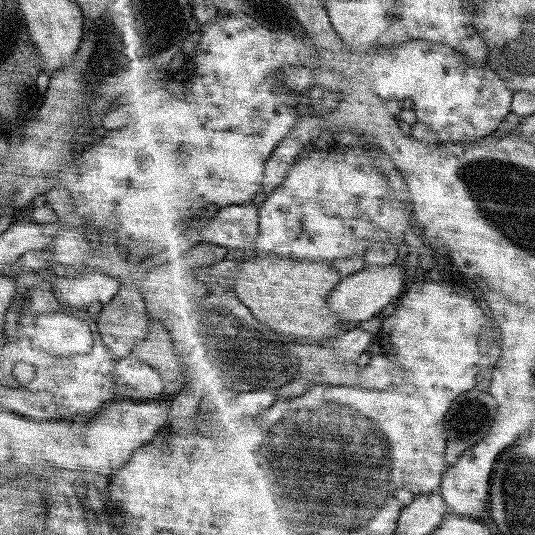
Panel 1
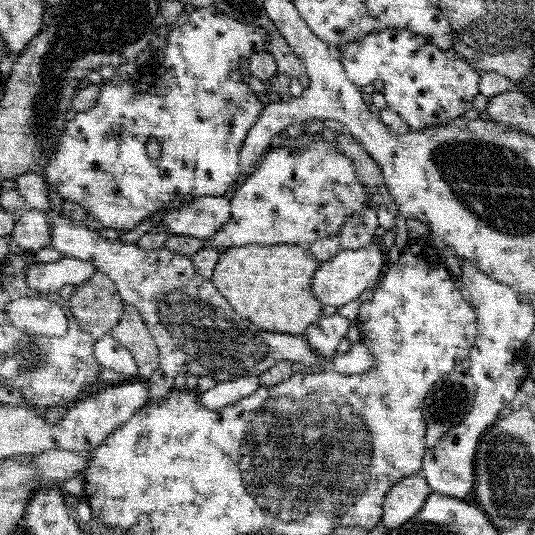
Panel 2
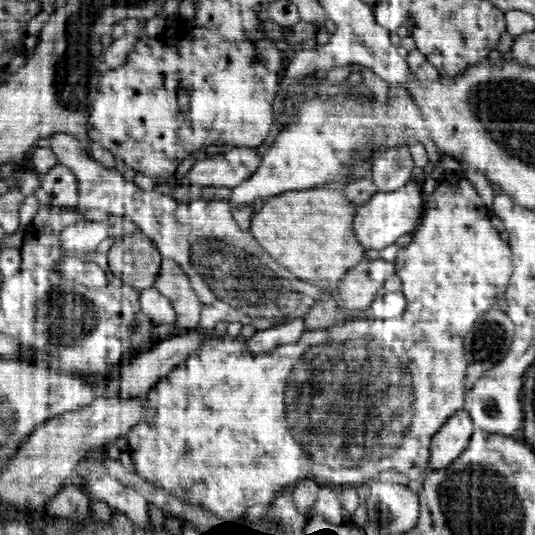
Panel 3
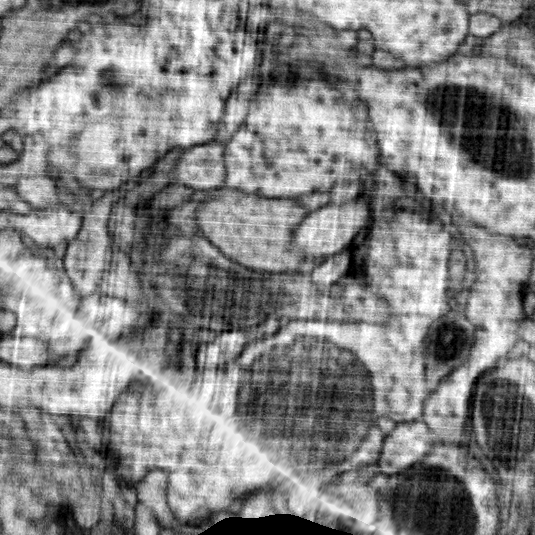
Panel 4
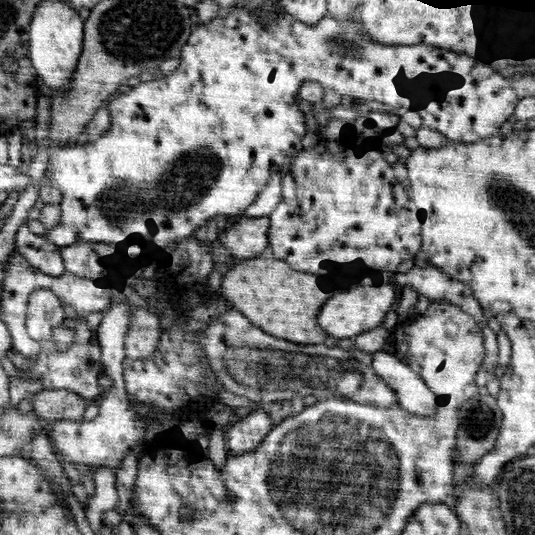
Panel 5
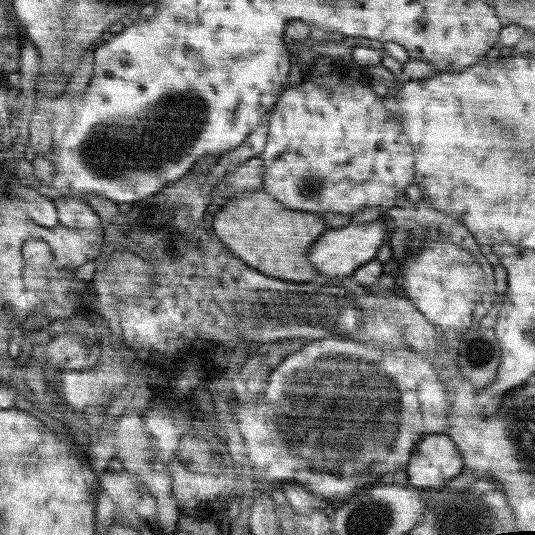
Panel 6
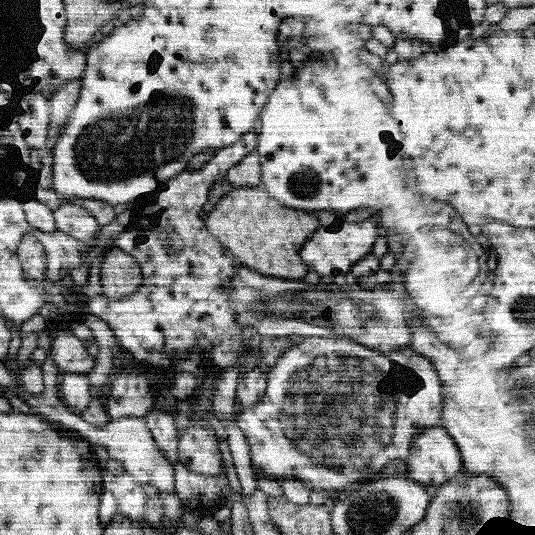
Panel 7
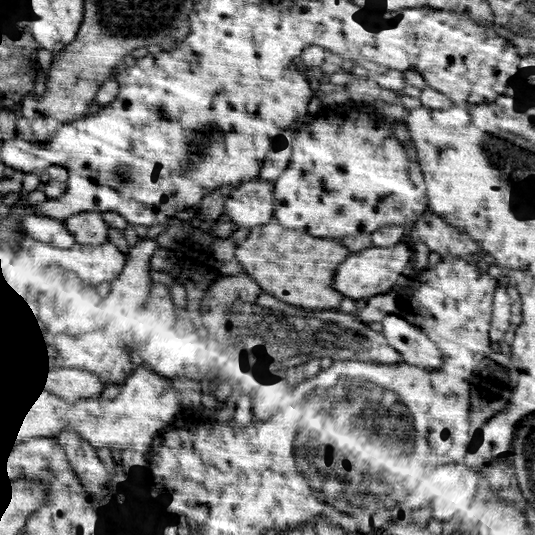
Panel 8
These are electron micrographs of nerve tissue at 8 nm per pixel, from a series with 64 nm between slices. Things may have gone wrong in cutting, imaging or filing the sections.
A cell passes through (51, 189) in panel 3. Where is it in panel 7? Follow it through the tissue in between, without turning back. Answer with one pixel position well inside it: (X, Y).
(72, 219)

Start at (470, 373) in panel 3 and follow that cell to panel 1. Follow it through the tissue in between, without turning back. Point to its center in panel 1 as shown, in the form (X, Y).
(470, 418)

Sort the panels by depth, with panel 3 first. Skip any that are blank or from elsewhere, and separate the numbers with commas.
3, 2, 1, 4, 8, 5, 6, 7

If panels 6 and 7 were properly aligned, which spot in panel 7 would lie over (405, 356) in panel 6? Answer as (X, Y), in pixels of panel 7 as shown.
(403, 351)

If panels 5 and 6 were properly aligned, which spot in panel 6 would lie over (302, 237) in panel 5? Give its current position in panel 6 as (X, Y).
(293, 176)

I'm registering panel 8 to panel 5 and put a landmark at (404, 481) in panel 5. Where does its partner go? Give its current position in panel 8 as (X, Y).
(419, 444)

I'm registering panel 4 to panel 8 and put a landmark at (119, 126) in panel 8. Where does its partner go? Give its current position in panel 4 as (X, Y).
(71, 92)

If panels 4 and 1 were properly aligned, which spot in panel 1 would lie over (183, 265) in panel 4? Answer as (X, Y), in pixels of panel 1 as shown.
(211, 324)

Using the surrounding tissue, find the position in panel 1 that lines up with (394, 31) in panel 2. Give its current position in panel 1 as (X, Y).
(427, 47)

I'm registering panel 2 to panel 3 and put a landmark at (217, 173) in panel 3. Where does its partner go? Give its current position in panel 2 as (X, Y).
(183, 222)

